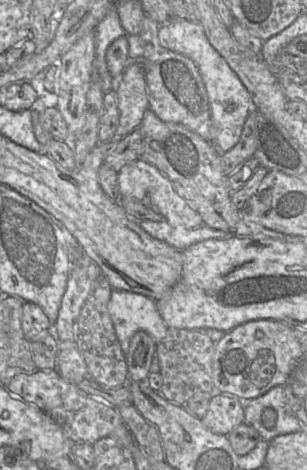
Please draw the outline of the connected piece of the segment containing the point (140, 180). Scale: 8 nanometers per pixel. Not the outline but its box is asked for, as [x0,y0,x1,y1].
[118,158,204,229]

